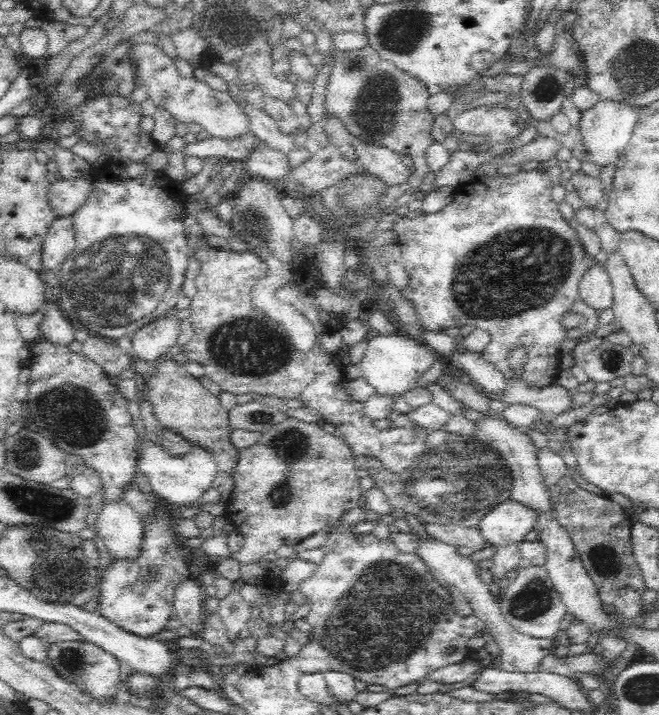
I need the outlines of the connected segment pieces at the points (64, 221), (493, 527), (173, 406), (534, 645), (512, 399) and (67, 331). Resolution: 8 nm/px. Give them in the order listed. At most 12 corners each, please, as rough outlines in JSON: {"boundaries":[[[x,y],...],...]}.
{"boundaries":[[[72,217],[55,219],[40,264],[49,272],[73,251]],[[509,499],[477,522],[492,545],[524,540],[533,516]],[[167,356],[143,397],[166,431],[215,462],[233,500],[241,450],[218,396]],[[436,538],[416,554],[457,586],[500,649],[498,669],[538,672],[555,638],[527,637],[502,615],[477,565]],[[548,381],[531,387],[508,382],[506,404],[525,404],[544,420],[574,407],[575,391]],[[44,300],[38,324],[48,342],[74,340],[57,302]]]}

